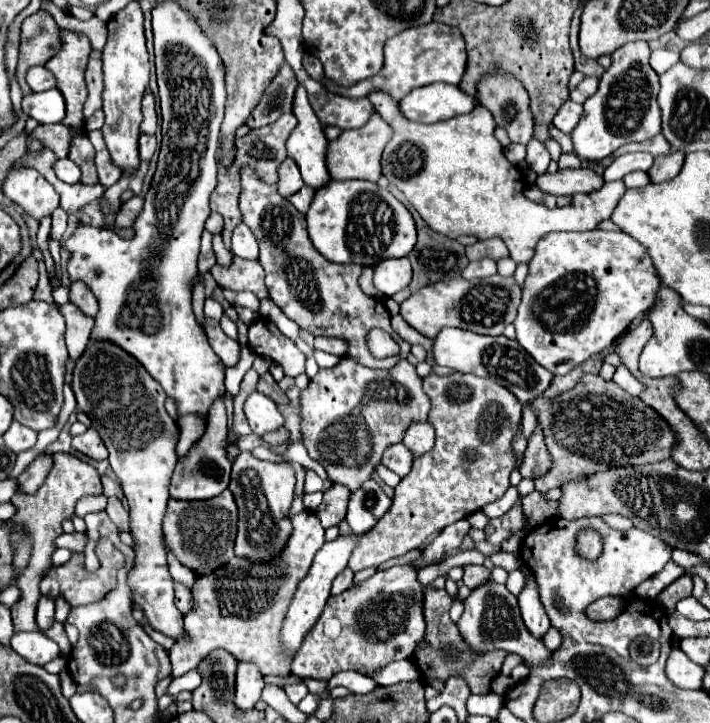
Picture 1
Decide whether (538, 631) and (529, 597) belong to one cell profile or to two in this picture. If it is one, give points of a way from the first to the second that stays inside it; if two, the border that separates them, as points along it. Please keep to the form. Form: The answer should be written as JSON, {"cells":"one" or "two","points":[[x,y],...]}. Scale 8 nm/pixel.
{"cells":"one","points":[[535,622]]}

